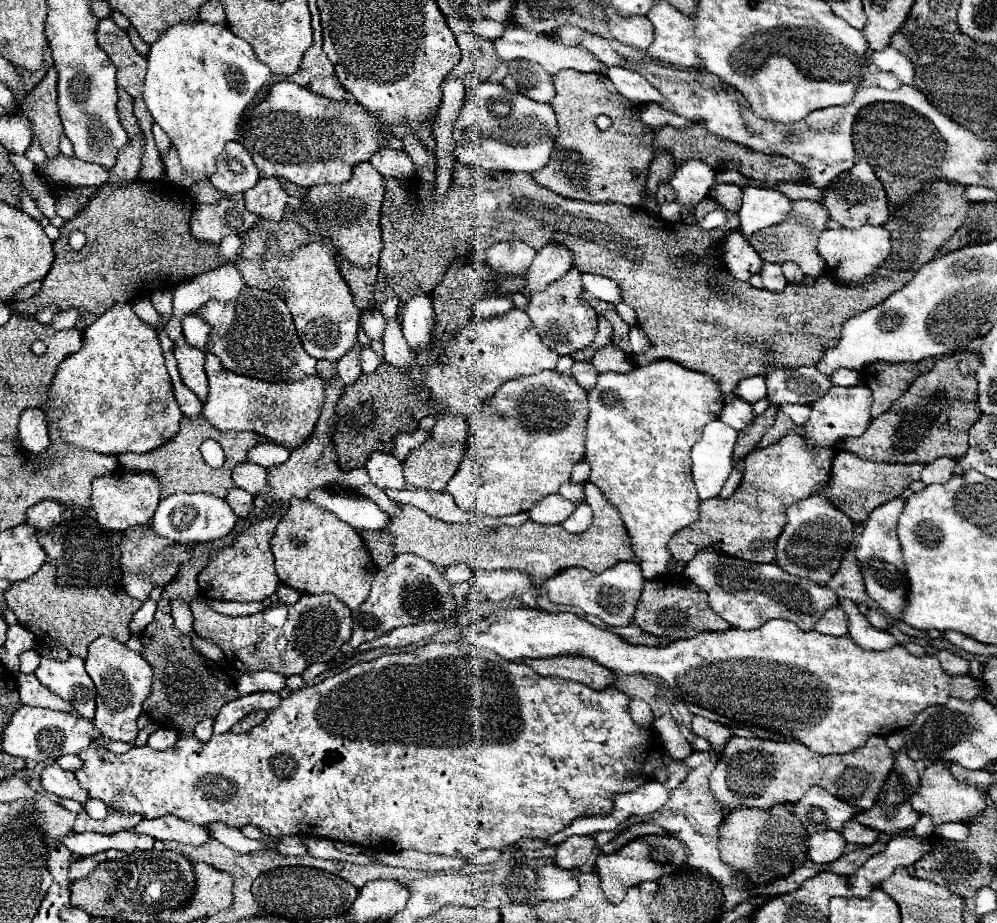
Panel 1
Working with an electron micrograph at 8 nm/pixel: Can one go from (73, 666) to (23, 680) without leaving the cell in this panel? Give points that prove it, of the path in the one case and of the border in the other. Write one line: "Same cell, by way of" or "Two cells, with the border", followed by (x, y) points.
Two cells, with the border (35, 674), (40, 683), (45, 684), (48, 689), (62, 697), (64, 701), (70, 702), (75, 707), (76, 714)

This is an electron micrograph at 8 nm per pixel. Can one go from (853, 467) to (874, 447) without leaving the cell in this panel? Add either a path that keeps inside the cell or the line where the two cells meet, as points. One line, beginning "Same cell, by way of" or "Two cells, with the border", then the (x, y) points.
Two cells, with the border (836, 451), (847, 451), (848, 453), (853, 453), (854, 455), (857, 455), (860, 459), (873, 461), (874, 463), (925, 464)

